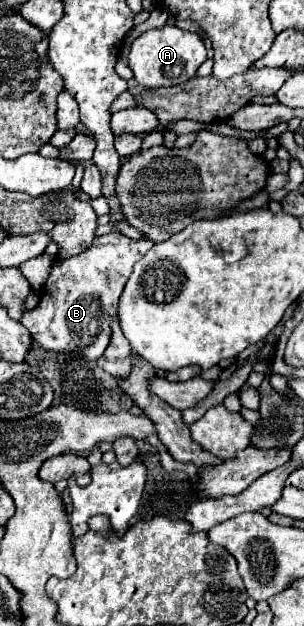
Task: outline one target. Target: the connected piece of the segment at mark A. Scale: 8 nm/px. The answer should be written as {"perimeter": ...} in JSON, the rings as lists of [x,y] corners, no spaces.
{"perimeter":[[[165,24],[161,28],[147,30],[141,34],[129,52],[129,68],[133,70],[133,78],[143,88],[161,88],[161,86],[177,86],[195,76],[197,68],[207,60],[207,50],[199,34],[181,30],[177,26]]]}

